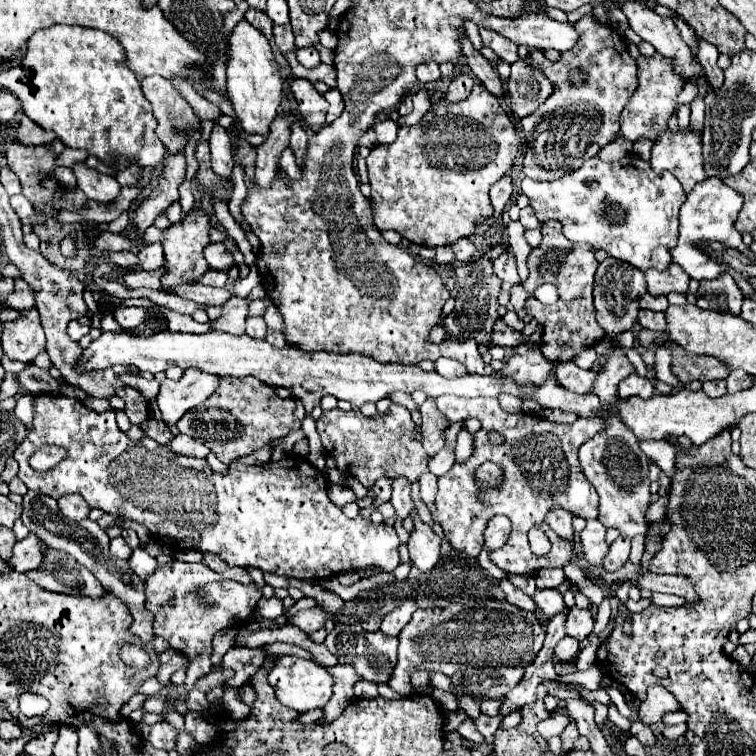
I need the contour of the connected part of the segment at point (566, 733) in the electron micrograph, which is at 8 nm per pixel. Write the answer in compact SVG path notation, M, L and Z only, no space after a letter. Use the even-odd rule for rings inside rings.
M570 721L570 723L568 723L568 727L566 727L566 729L562 731L562 735L560 735L560 739L562 739L562 749L564 749L566 753L570 753L570 751L572 751L576 737L578 737L576 723L574 723L574 721Z

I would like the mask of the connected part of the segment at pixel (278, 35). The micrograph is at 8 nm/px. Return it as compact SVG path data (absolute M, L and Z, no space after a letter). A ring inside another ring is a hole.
M276 25L274 27L274 41L276 41L276 45L278 45L278 49L280 49L282 55L286 55L286 53L290 53L290 51L296 49L296 45L294 45L294 33L292 33L290 25Z

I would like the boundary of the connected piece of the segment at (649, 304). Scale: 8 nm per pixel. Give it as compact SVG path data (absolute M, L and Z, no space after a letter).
M642 295L642 299L640 299L640 307L642 309L650 309L650 311L666 311L666 307L668 307L668 301L666 301L666 297L654 297L654 295Z

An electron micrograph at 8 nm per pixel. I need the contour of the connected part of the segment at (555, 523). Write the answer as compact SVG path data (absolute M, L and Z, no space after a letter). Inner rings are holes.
M554 507L554 511L550 511L546 515L546 523L562 537L566 539L574 539L574 529L572 529L572 515L562 509L562 507Z

